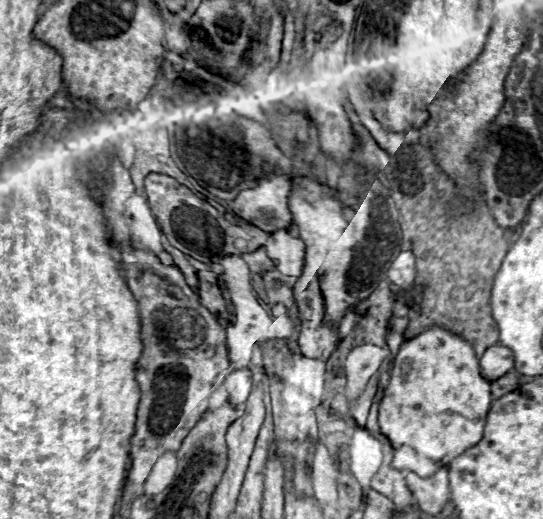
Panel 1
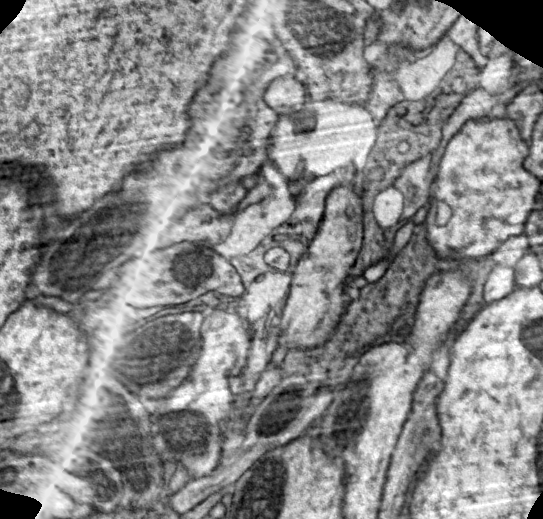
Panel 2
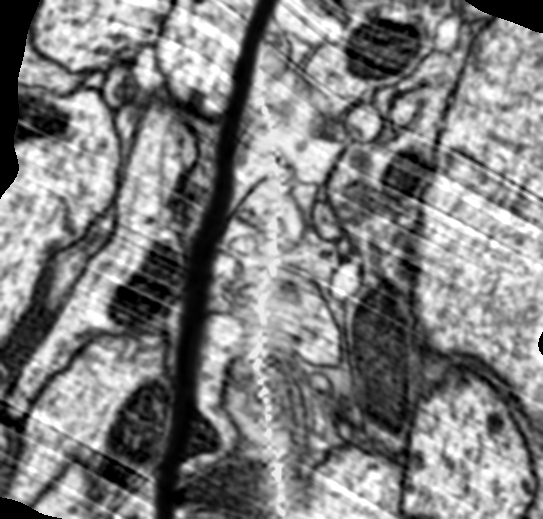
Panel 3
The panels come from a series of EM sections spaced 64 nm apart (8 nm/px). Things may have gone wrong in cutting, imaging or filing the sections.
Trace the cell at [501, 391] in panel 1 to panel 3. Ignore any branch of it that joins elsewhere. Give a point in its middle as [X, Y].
[112, 87]

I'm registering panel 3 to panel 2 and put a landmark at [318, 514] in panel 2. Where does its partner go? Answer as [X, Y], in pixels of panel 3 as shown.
[79, 395]

